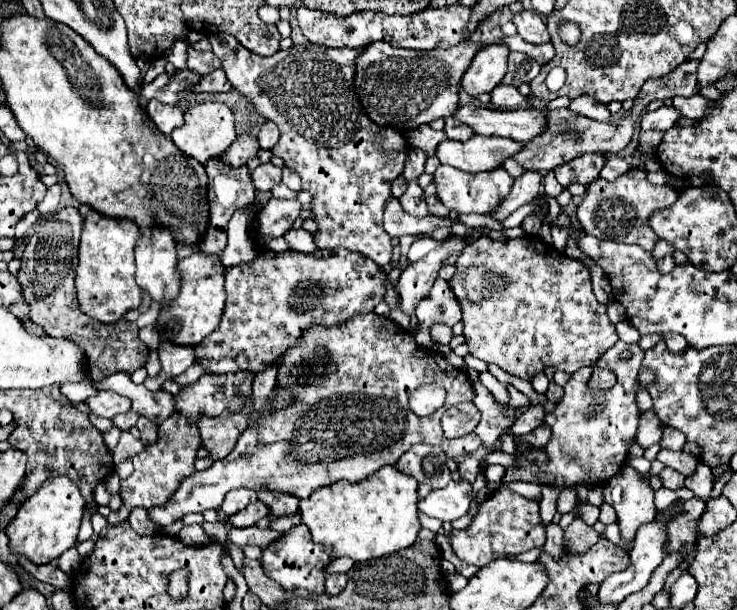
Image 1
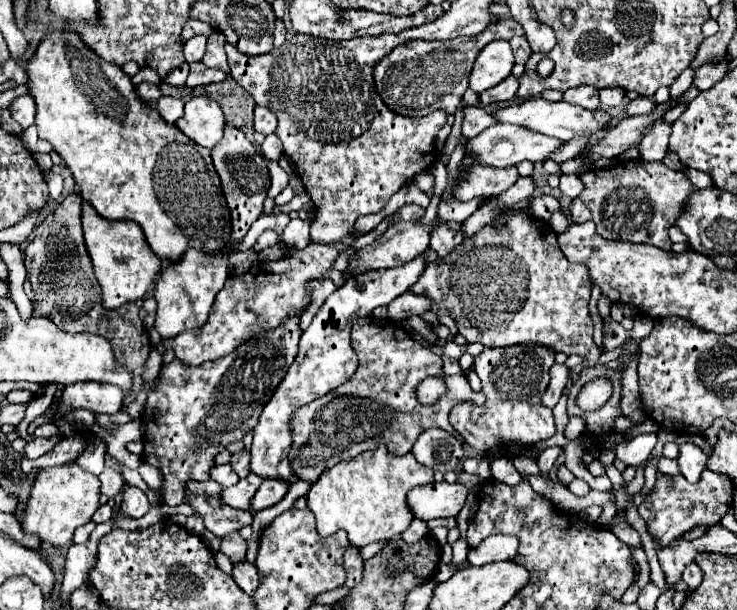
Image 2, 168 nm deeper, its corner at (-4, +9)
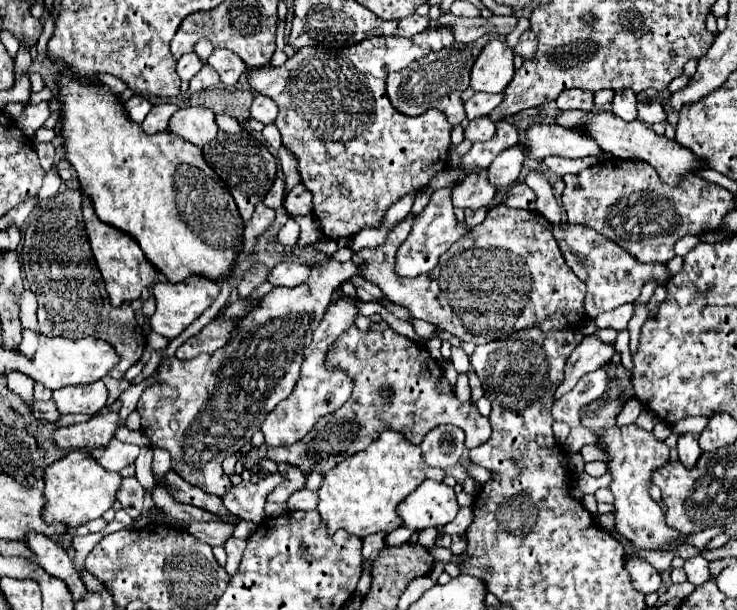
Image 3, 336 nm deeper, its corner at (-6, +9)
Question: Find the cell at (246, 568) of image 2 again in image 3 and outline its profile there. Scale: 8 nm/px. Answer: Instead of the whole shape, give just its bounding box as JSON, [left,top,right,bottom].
[224,536,244,576]

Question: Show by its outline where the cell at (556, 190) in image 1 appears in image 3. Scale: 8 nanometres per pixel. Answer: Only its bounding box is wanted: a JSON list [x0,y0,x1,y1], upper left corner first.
[544,156,598,174]

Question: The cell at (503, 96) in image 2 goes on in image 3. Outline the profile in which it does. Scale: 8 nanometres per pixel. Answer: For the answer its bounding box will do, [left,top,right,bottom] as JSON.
[466,92,502,120]

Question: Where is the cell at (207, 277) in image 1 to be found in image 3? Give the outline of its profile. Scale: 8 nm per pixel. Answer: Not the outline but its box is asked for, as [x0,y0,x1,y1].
[150,276,220,340]

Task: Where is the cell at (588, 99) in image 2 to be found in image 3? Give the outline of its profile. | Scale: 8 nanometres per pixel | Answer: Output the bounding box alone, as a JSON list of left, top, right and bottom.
[556,90,592,112]

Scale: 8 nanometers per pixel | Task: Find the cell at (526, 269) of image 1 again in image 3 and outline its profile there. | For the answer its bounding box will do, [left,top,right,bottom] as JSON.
[352,206,584,344]

